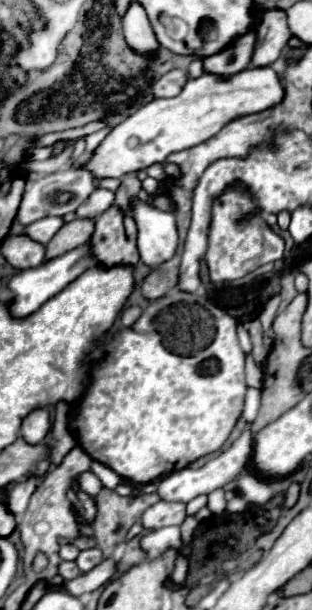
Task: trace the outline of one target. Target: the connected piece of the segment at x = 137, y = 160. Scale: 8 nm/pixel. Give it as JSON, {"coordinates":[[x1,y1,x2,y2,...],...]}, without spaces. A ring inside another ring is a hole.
{"coordinates":[[248,67,232,77,204,73,198,79,190,79,176,97,152,99,142,105,134,115,116,125,110,135,94,151,86,169,98,179,102,177,124,177,152,163,164,163,170,153,190,149,214,137,230,121,262,113,284,101,284,83,278,71,272,67]]}

